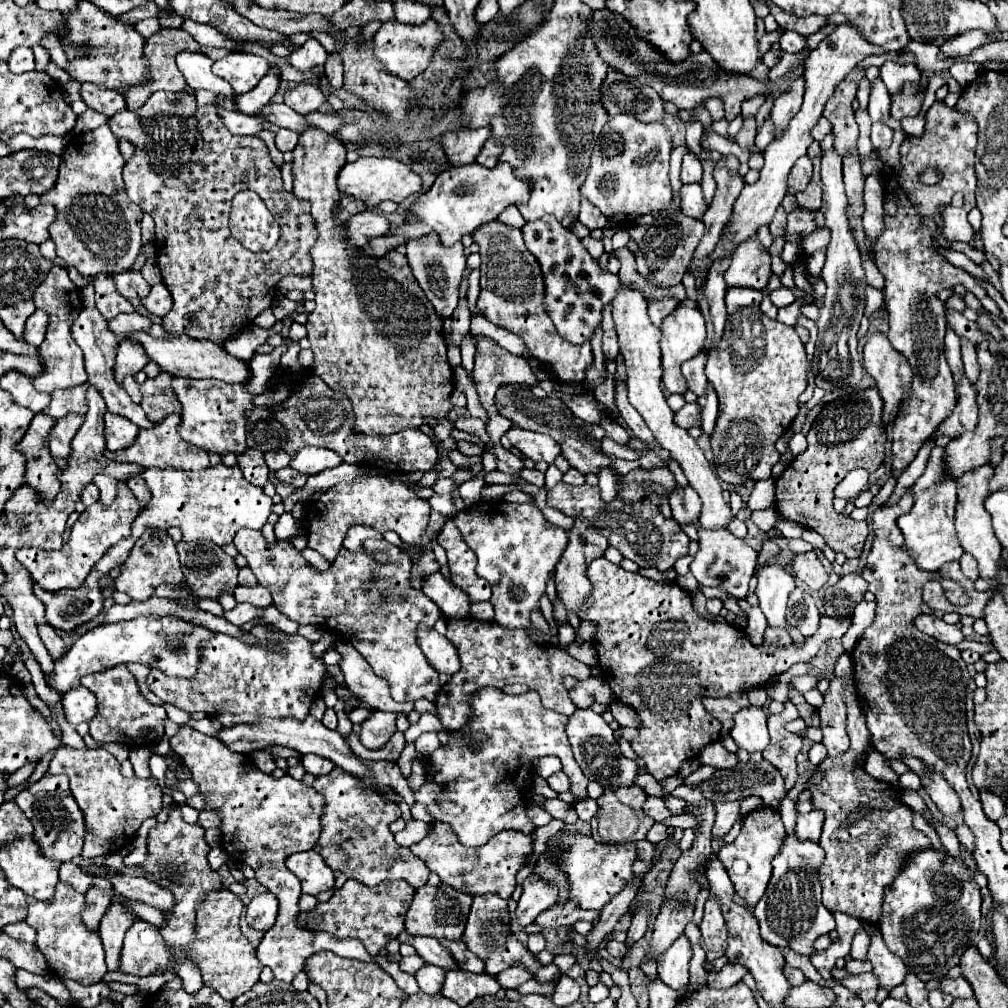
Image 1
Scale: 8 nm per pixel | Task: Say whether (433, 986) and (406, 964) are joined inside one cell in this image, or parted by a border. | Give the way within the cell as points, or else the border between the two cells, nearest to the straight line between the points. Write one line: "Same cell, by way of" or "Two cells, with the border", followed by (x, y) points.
Two cells, with the border (414, 975), (417, 973), (417, 970), (419, 970), (419, 968), (422, 968), (426, 963)

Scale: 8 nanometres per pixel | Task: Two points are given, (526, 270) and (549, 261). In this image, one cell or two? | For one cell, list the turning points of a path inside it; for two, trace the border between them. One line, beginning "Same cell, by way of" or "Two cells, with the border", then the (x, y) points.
Two cells, with the border (522, 229), (525, 246), (537, 258), (538, 265), (541, 267), (542, 281), (545, 285), (543, 306), (548, 317), (551, 319)

